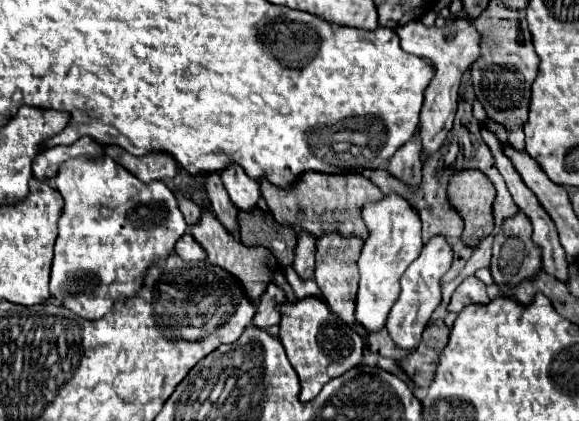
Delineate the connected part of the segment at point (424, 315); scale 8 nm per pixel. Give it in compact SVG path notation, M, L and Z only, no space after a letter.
M435 237L423 247L421 255L403 273L403 277L401 277L401 295L395 301L395 305L393 305L391 313L389 313L389 319L387 319L387 329L391 333L391 339L395 343L399 343L399 347L413 351L419 345L421 333L427 327L431 313L441 303L439 279L449 271L451 261L453 261L451 247L447 245L447 241L443 237Z

